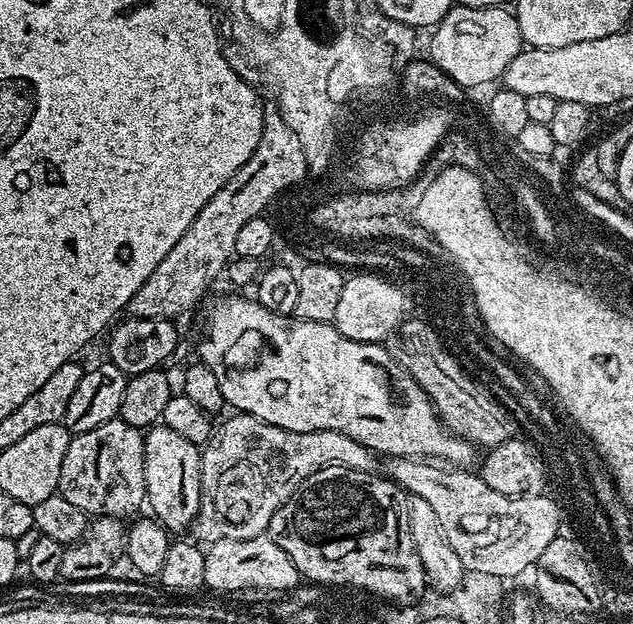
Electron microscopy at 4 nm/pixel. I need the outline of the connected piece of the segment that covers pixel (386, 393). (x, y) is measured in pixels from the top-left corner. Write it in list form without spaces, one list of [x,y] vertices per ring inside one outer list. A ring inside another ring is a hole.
[[[253,297],[218,298],[206,310],[206,327],[198,342],[197,357],[220,380],[220,392],[227,407],[251,414],[288,432],[344,432],[360,440],[369,450],[391,458],[441,460],[459,468],[475,465],[476,447],[453,437],[442,425],[424,388],[377,342],[348,340],[329,322],[313,322],[289,314],[277,314]]]

